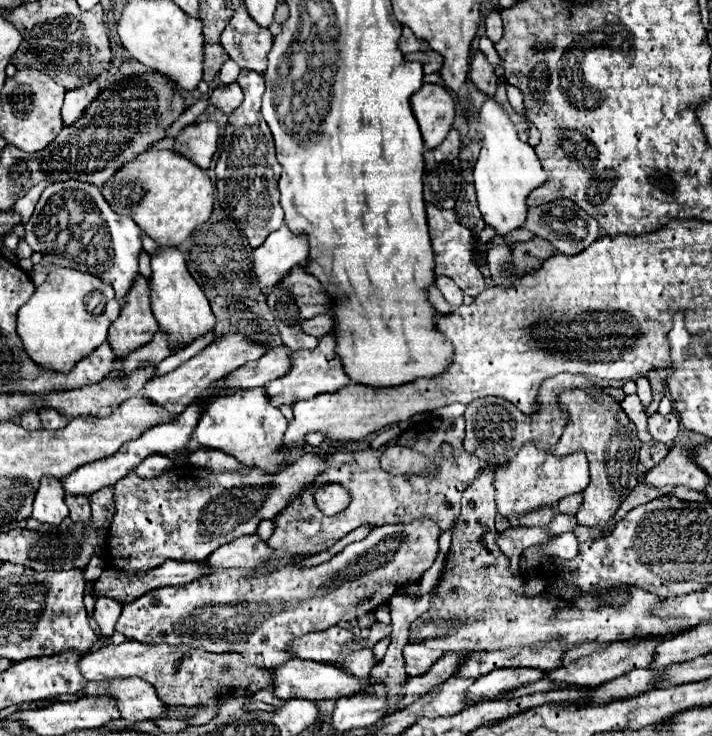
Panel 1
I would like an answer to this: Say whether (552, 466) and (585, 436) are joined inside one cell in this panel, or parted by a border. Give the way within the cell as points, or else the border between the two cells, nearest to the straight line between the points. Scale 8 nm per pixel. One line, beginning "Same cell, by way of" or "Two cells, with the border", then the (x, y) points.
Two cells, with the border (553, 450), (557, 456), (564, 456), (581, 450), (587, 457), (589, 463), (589, 483), (581, 493)

